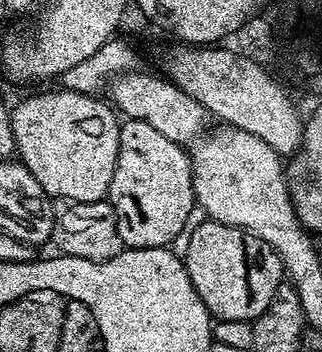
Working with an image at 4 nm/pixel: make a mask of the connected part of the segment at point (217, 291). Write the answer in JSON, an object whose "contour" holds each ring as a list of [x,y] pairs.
{"contour":[[[206,221],[195,229],[183,258],[195,293],[217,321],[258,319],[283,282],[281,257],[276,249],[244,227]]]}

